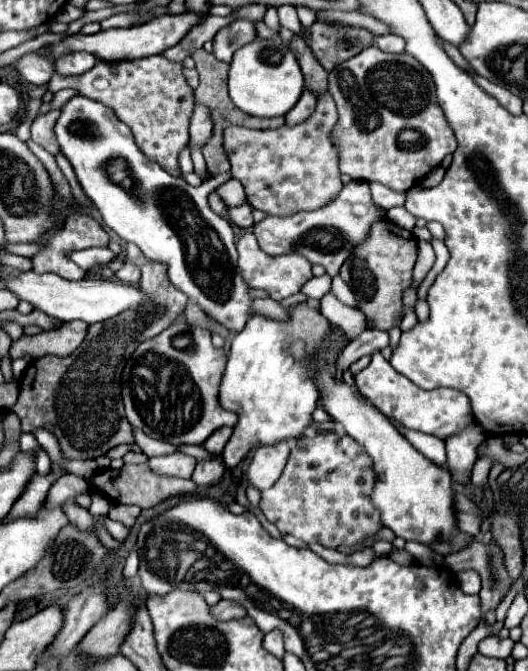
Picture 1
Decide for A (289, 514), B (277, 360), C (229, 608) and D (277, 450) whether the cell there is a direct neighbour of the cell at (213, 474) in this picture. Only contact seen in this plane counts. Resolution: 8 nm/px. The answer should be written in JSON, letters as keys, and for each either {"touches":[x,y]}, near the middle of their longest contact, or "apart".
{"A":"apart","B":{"touches":[223,461]},"C":"apart","D":"apart"}

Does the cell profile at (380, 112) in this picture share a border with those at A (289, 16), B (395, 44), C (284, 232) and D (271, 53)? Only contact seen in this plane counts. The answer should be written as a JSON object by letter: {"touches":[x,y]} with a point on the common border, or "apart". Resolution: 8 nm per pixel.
{"A":"apart","B":{"touches":[386,51]},"C":{"touches":[360,180]},"D":"apart"}

